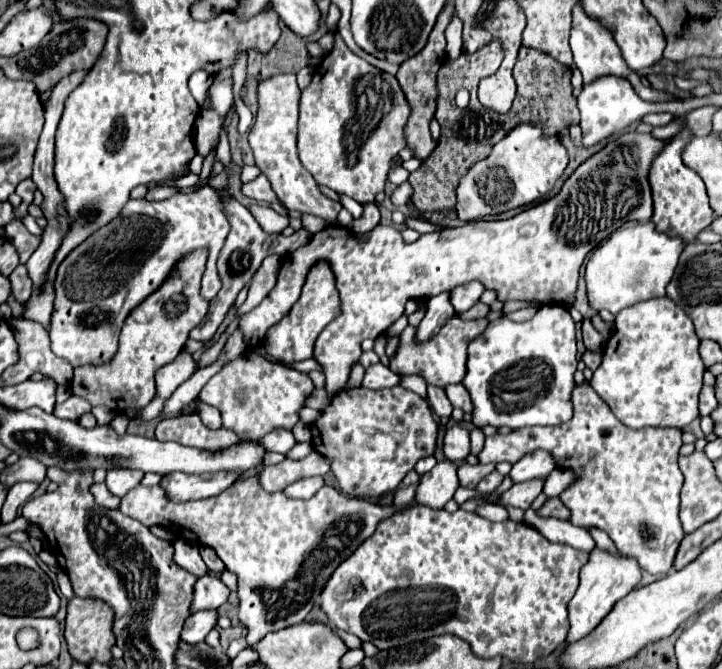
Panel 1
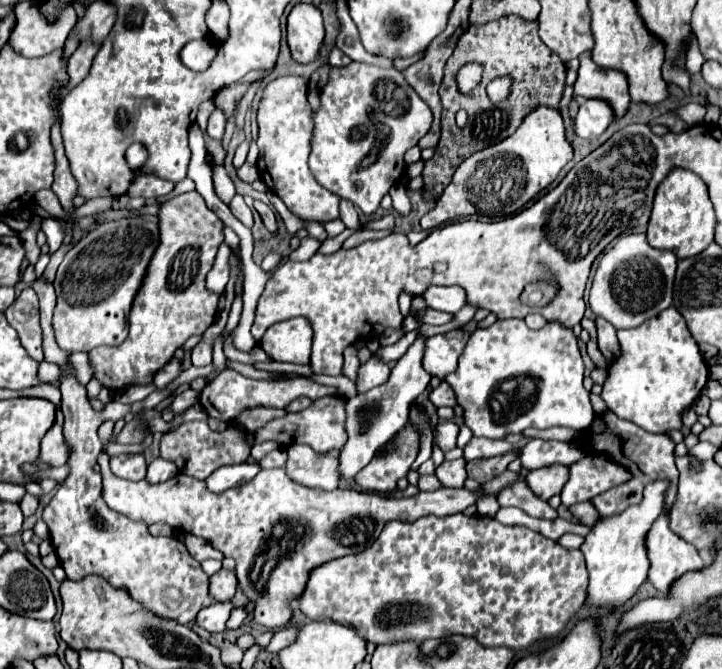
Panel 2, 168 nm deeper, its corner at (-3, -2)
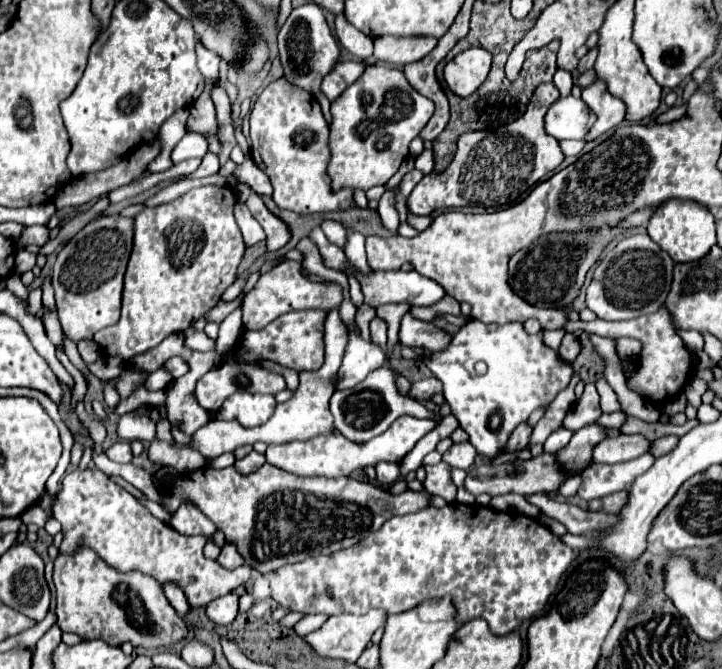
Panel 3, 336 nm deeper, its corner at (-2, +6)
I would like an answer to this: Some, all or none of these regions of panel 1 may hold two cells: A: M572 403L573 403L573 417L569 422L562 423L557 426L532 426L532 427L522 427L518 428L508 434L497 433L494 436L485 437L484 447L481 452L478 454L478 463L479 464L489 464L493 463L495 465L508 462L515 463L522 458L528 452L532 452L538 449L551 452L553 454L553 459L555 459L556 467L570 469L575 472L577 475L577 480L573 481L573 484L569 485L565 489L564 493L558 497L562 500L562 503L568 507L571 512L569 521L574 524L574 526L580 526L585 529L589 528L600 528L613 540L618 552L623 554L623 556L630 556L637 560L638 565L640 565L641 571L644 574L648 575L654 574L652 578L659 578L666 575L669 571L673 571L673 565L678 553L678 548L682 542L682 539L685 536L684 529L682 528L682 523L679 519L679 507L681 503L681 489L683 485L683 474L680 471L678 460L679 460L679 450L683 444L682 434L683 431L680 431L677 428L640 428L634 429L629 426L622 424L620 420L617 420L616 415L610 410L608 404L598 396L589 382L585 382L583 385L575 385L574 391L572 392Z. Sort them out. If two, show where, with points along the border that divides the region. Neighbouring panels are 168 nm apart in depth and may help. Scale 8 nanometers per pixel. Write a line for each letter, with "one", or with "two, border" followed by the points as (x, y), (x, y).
A: one

